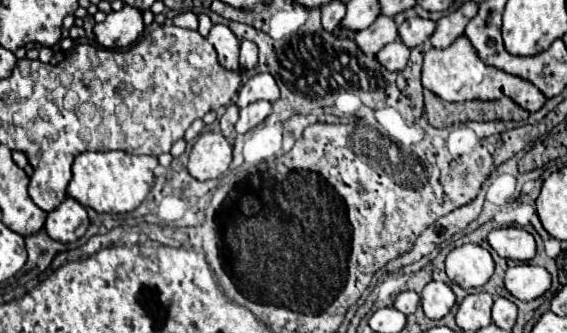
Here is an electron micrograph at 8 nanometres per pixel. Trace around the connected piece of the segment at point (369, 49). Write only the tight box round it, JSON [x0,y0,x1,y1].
[355,17,397,55]

